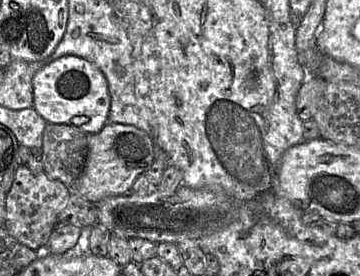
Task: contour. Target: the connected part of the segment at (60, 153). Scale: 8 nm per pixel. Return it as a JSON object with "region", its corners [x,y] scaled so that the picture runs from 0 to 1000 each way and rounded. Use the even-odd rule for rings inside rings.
{"region":[[[133,446],[117,525],[122,627],[203,692],[236,605],[247,493],[194,453]]]}

